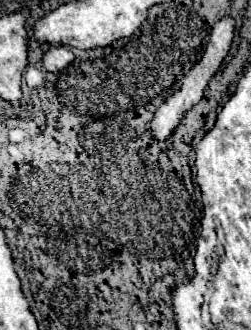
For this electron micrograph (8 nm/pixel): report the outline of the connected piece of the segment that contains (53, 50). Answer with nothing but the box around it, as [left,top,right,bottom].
[44,46,74,72]

